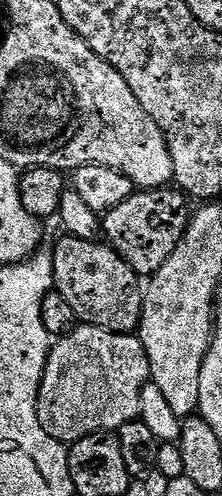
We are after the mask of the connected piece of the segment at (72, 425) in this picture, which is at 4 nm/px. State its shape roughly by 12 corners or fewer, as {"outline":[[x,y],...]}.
{"outline":[[80,323],[50,345],[37,418],[70,446],[140,419],[138,335]]}

